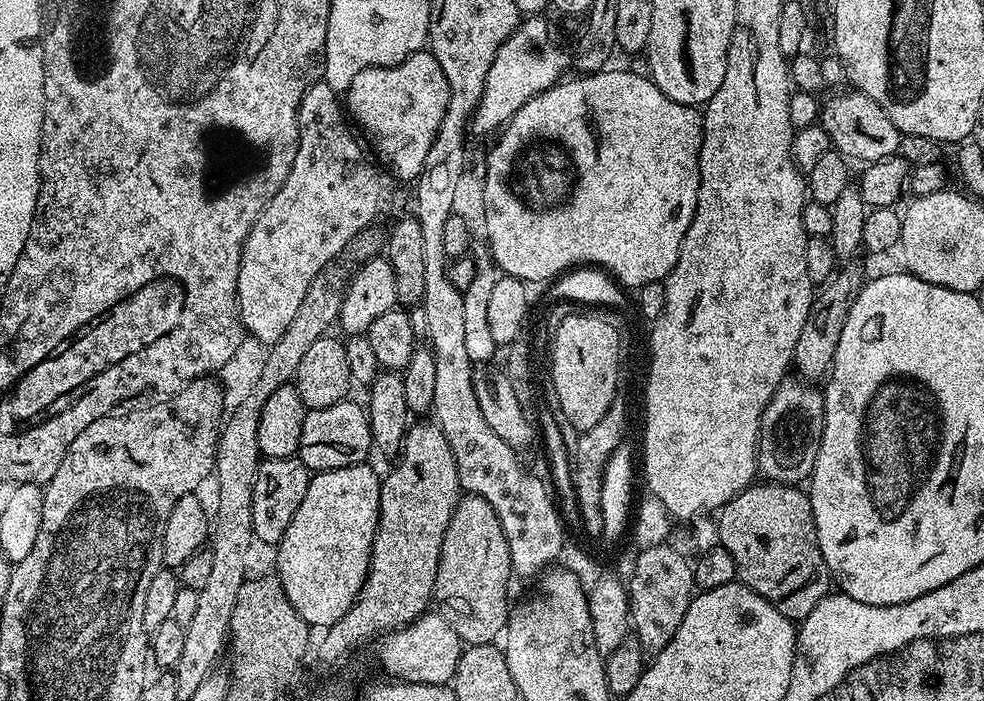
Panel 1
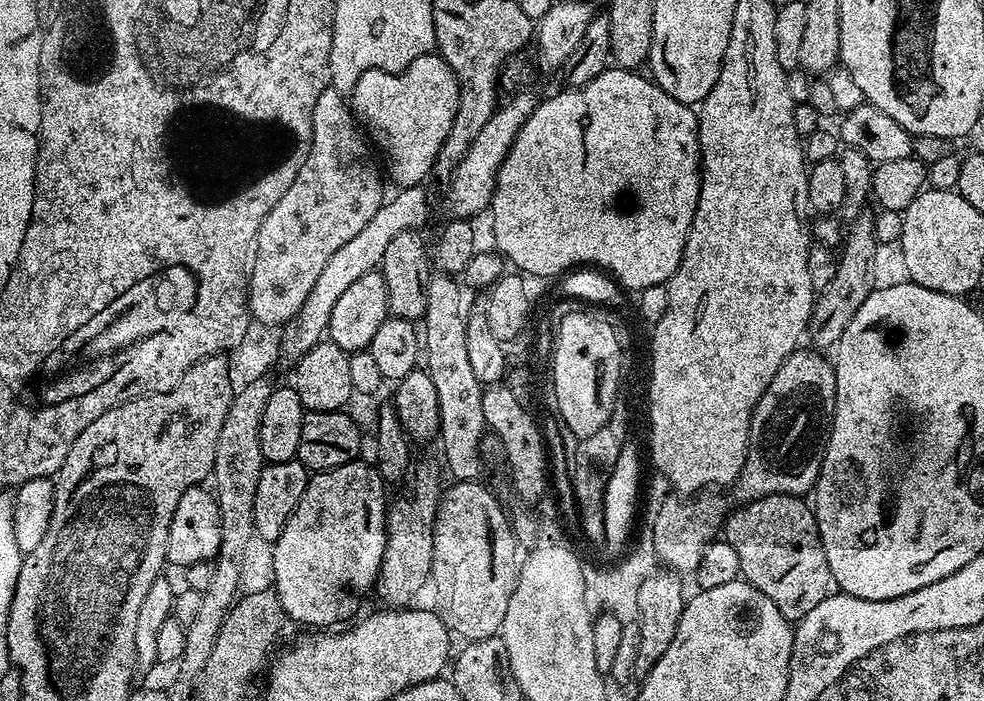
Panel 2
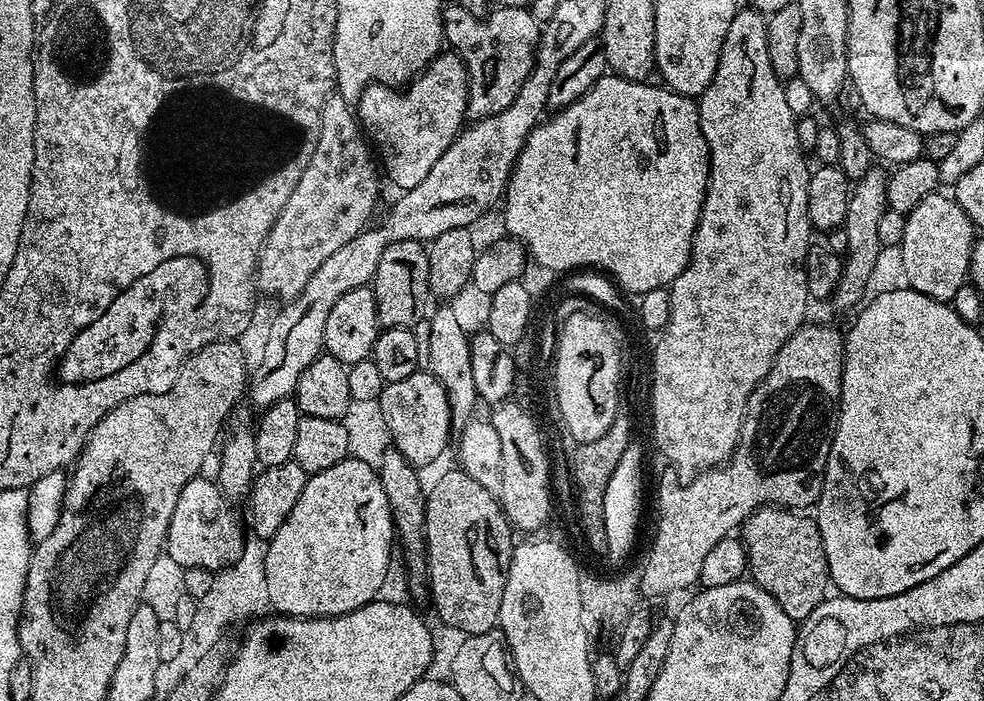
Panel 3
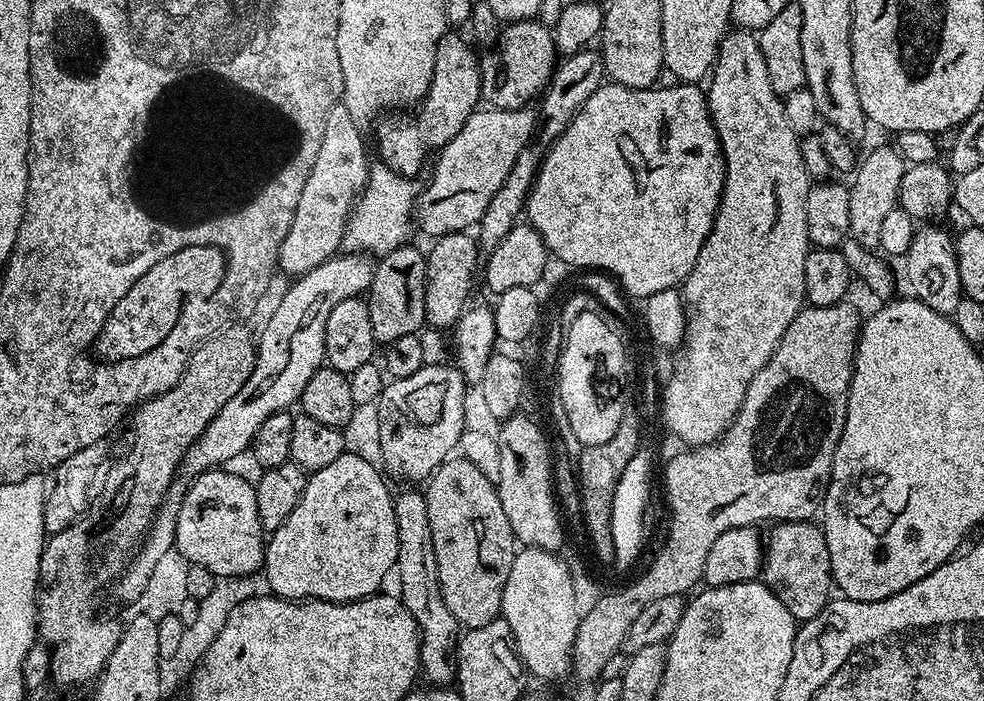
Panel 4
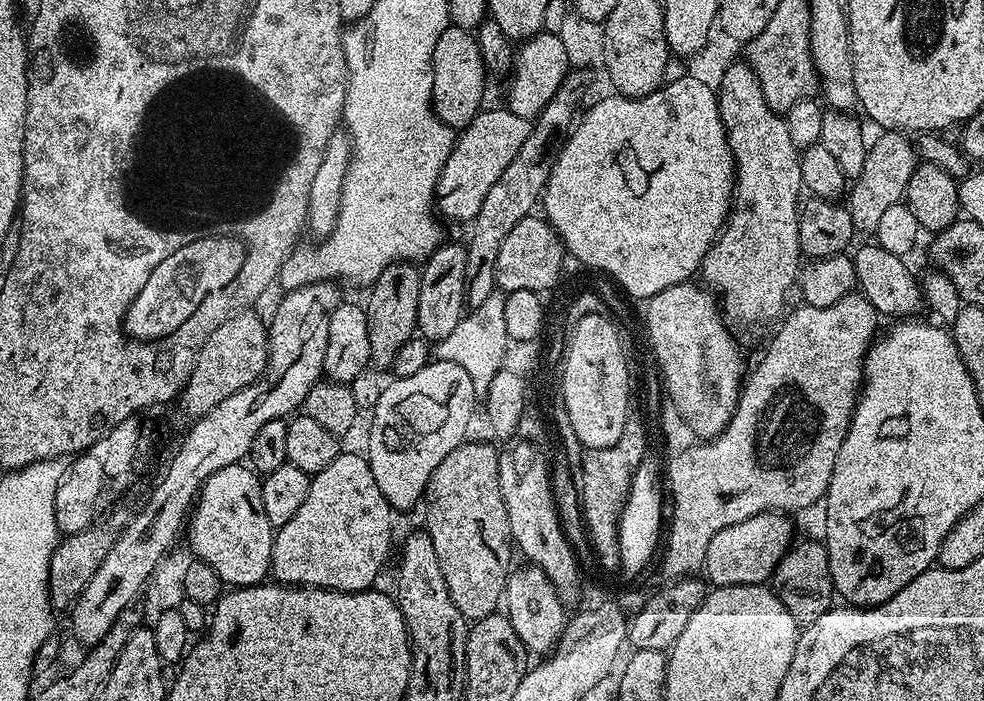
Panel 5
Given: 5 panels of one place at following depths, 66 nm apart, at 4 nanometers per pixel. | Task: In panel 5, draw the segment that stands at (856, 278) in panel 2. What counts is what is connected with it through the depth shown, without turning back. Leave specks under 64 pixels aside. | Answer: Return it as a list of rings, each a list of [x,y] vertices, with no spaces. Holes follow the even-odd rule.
[[[884,130],[879,134],[881,136],[876,141],[871,141],[862,174],[857,180],[851,181],[850,191],[846,196],[846,207],[850,210],[854,226],[861,233],[875,233],[882,213],[904,200],[904,191],[910,182],[910,174],[914,174],[918,163],[917,149],[913,141],[912,144],[908,141],[911,139],[903,131]]]

